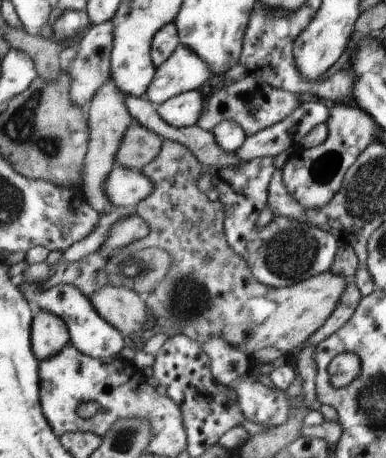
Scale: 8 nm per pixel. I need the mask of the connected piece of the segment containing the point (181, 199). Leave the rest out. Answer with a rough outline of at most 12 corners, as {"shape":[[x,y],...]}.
{"shape":[[181,142],[141,171],[166,249],[151,331],[249,357],[301,349],[341,303],[331,271],[261,283],[225,235],[225,205]]}

